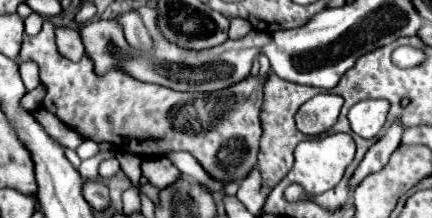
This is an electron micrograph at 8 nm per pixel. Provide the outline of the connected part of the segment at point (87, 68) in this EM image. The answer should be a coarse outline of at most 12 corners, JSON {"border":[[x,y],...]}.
{"border":[[25,36],[43,108],[97,144],[189,152],[213,180],[257,166],[257,76],[175,92]]}

